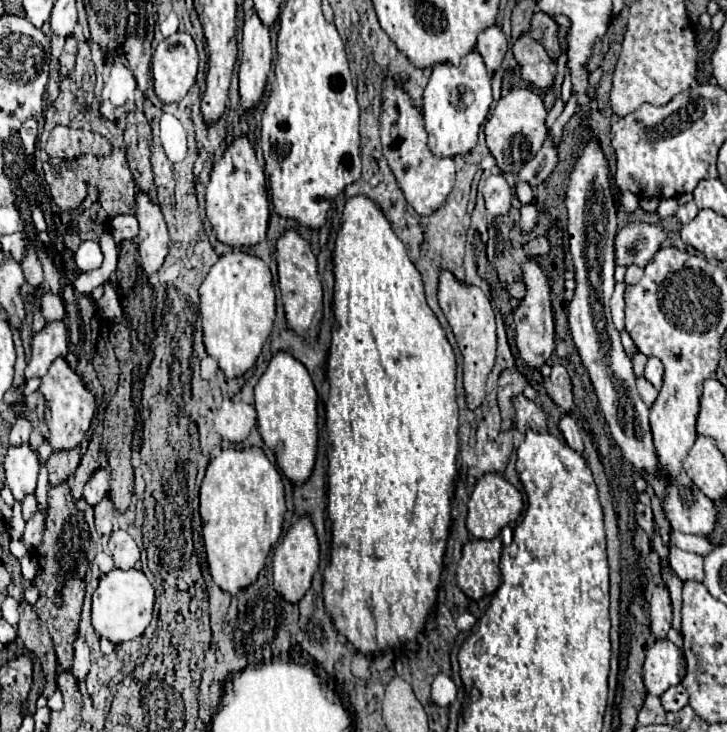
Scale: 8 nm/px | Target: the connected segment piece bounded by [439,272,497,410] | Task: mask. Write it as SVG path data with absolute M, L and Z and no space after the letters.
M441 272L439 280L439 306L453 330L453 336L457 340L459 352L463 356L463 386L465 386L465 398L467 406L471 410L479 408L485 402L485 382L495 362L495 350L497 350L497 332L495 332L495 312L477 286L461 284L451 272Z

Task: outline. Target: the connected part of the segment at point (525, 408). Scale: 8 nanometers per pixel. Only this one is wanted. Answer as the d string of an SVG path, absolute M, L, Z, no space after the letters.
M519 394L513 400L513 406L515 406L515 426L517 426L517 430L521 430L521 432L525 432L525 428L531 428L533 432L545 432L547 430L545 414L535 402L531 402L523 394Z

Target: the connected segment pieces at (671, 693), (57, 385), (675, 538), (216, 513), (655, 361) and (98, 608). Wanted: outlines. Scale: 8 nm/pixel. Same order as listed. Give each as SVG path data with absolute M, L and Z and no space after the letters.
M677 684L677 686L671 686L665 694L661 694L661 702L663 702L663 708L667 710L667 712L677 712L677 710L681 710L683 706L687 706L687 692L685 692L685 688L681 686L681 684Z
M55 358L53 366L49 366L49 372L43 376L39 392L45 396L47 406L51 410L51 420L49 420L49 434L47 434L47 442L51 444L53 452L57 450L73 450L73 446L77 446L93 420L95 414L95 398L93 394L85 388L81 376L67 364L65 358Z
M679 530L671 532L671 544L679 546L681 550L689 550L689 552L695 552L695 554L701 554L701 556L711 552L711 544L709 544L707 538L693 536L693 534L681 534Z
M261 448L221 450L209 462L201 484L201 524L209 572L221 590L237 594L255 582L271 546L281 536L283 514L283 480Z
M649 358L647 364L645 364L645 378L655 386L659 388L661 386L661 380L663 380L663 364L659 358Z
M111 570L101 576L97 590L93 592L93 610L91 624L99 638L105 638L113 644L123 644L143 634L153 616L153 586L141 570Z

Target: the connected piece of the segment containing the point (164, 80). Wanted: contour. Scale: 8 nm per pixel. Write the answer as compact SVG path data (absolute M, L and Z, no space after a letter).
M175 32L159 42L153 52L151 72L155 94L163 104L179 102L195 84L199 66L197 46L187 32Z

